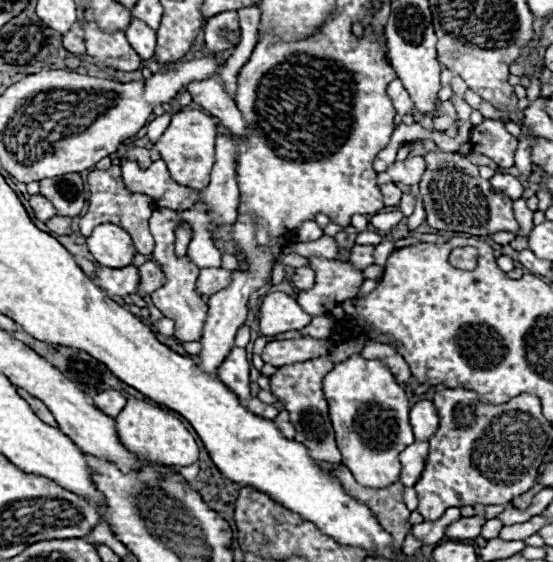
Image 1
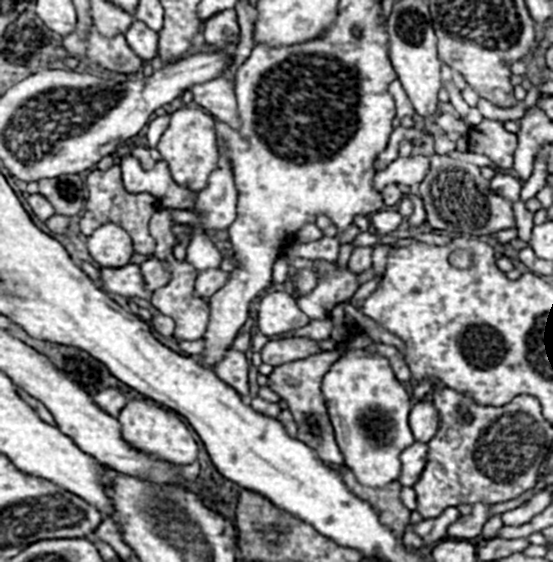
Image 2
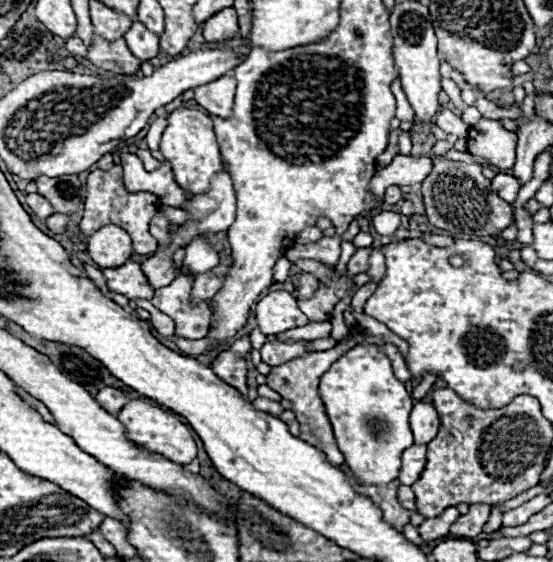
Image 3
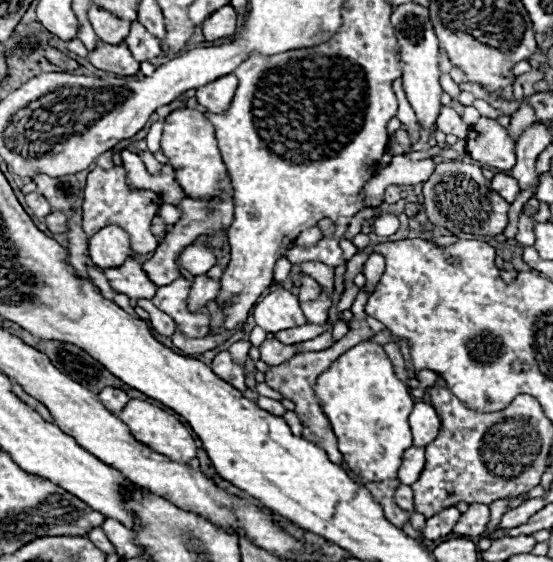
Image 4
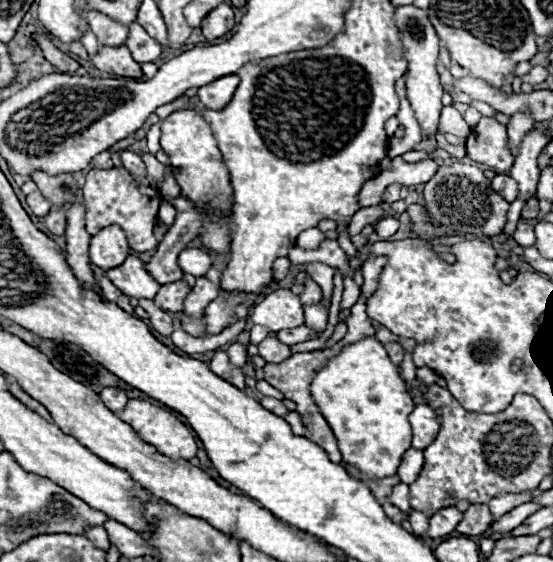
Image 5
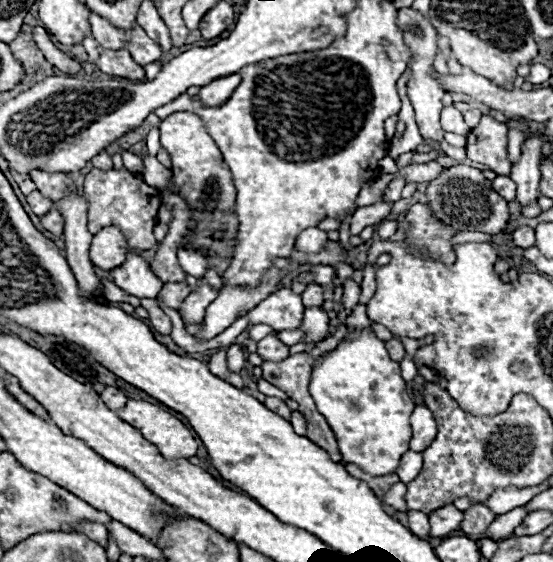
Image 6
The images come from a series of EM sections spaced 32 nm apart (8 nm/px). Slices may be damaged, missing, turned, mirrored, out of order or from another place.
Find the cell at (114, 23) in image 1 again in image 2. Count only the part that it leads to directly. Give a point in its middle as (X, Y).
(110, 21)

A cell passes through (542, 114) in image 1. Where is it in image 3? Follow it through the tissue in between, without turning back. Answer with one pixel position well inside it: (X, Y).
(539, 135)

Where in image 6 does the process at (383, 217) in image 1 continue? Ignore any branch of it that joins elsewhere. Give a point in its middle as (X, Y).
(388, 228)

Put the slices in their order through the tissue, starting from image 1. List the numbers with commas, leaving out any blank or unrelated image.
1, 2, 3, 4, 5, 6

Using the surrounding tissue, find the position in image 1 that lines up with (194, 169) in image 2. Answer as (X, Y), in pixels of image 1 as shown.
(194, 169)

